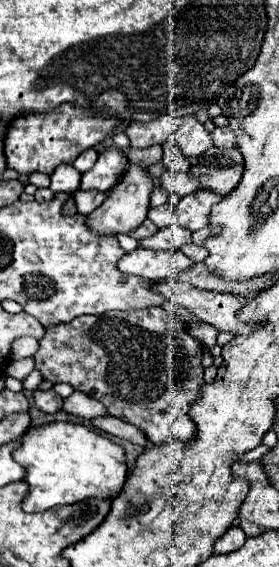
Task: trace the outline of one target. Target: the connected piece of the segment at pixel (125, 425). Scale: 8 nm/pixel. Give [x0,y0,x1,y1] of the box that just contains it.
[93,416,149,448]

